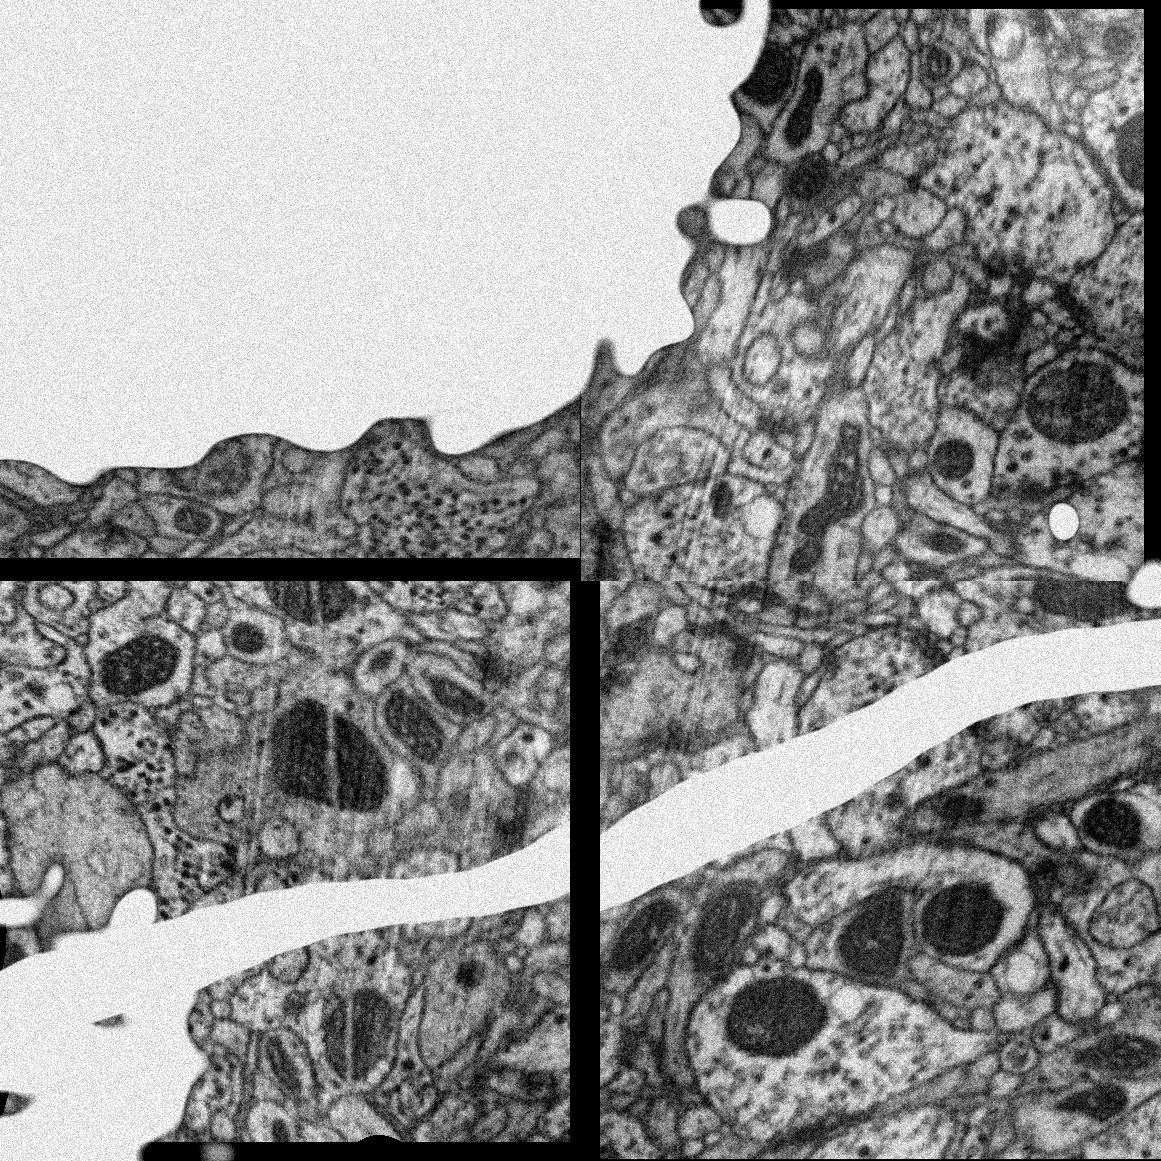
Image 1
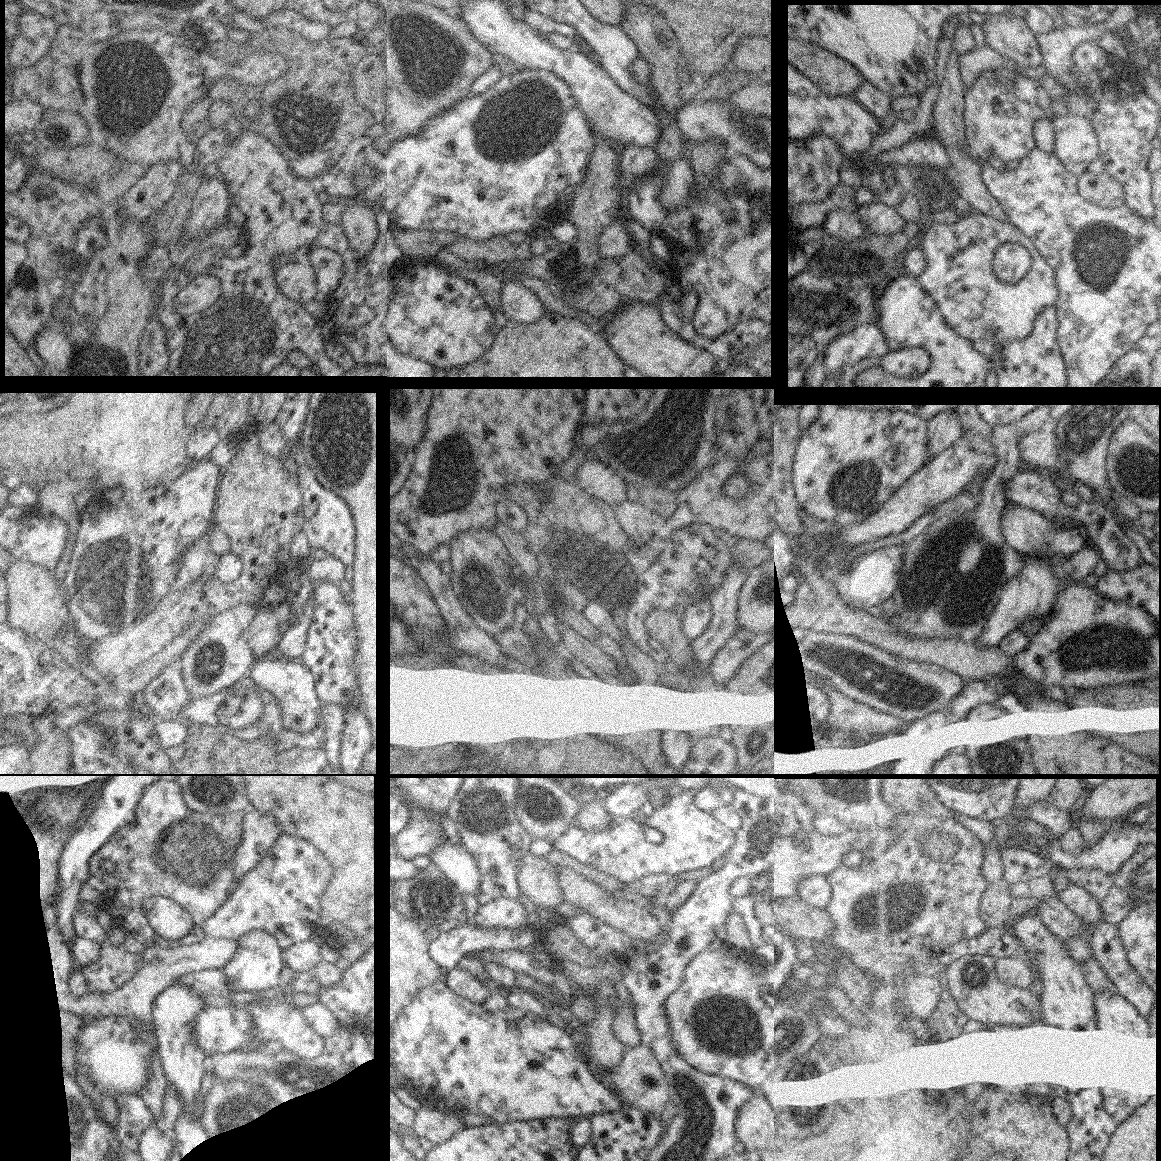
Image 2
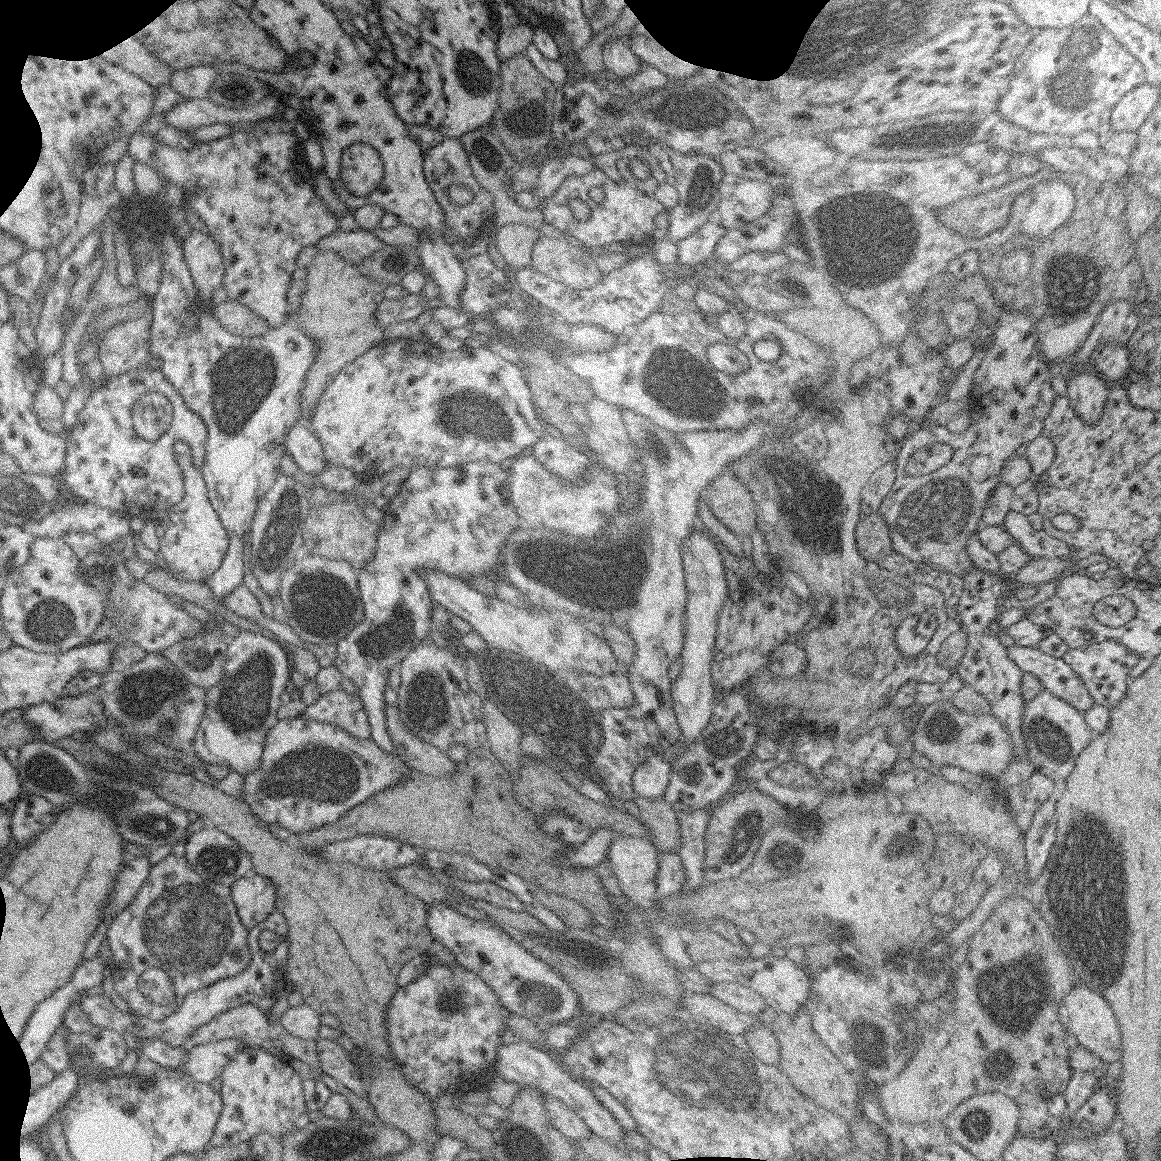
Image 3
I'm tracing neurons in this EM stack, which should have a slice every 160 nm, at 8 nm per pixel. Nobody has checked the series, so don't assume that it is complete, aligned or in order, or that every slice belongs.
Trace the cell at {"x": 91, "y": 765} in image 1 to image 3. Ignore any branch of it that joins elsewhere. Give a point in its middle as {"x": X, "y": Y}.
{"x": 1054, "y": 732}

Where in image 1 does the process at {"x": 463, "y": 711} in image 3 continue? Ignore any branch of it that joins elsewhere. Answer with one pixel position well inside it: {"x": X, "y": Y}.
{"x": 773, "y": 717}

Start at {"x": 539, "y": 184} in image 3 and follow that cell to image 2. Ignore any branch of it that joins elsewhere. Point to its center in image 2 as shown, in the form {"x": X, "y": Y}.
{"x": 630, "y": 801}

